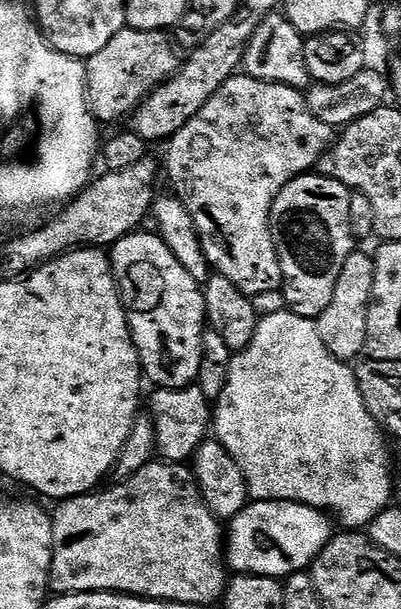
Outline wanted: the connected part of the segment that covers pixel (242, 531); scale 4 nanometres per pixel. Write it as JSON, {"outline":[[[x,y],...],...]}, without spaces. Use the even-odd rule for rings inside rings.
{"outline":[[[252,501],[249,505],[240,512],[237,517],[233,517],[226,529],[226,561],[230,566],[233,574],[237,573],[253,573],[254,575],[266,575],[267,577],[275,577],[277,579],[287,579],[293,573],[303,573],[316,560],[316,556],[324,550],[333,539],[334,536],[334,521],[331,516],[323,509],[315,509],[309,505],[303,505],[297,501]]]}

